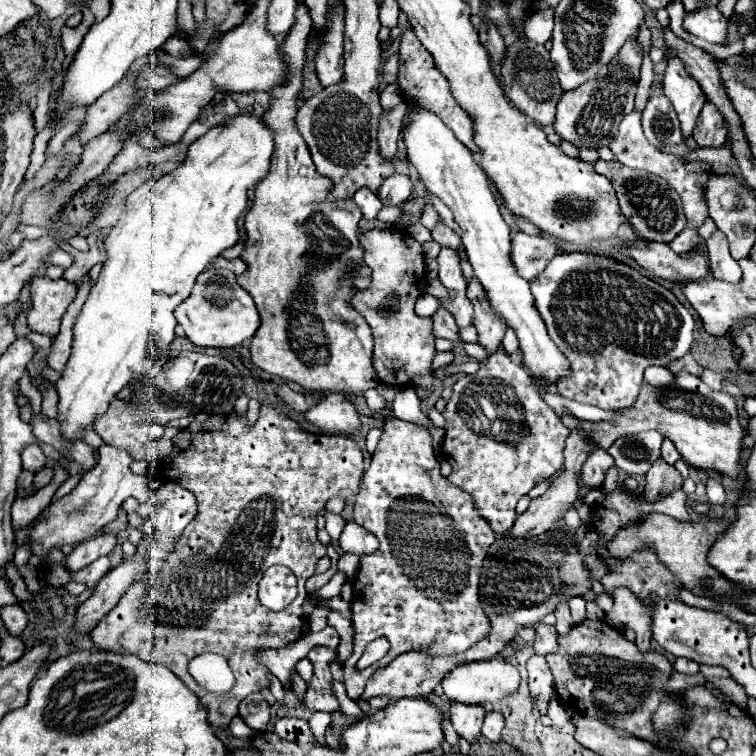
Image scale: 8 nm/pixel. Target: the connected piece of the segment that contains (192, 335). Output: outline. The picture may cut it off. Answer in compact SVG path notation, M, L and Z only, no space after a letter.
M206 269L200 273L192 295L176 307L174 315L194 345L216 349L236 347L250 339L256 333L260 321L252 297L236 283L236 275L228 269Z

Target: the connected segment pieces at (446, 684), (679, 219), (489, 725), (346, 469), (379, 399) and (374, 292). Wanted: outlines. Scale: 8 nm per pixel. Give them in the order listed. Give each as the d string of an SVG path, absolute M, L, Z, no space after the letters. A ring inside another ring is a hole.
M486 659L486 661L472 661L454 667L448 671L442 679L442 689L444 695L452 701L464 701L464 703L498 703L500 699L512 695L518 689L520 683L520 673L516 667L504 663L502 659Z
M598 159L594 163L596 173L608 177L612 181L612 187L616 191L620 209L624 217L628 219L630 227L634 233L648 241L660 241L660 243L670 243L674 237L686 227L686 215L682 209L682 199L680 195L664 181L664 179L622 179L622 167L616 161L602 161Z
M490 711L484 717L484 725L482 725L482 735L488 741L500 741L500 731L504 729L504 717L500 711Z
M116 399L116 401L112 401L108 413L106 413L104 417L100 417L100 421L96 421L94 429L96 429L96 433L98 433L108 445L114 445L114 447L120 447L120 449L128 451L128 453L132 455L132 459L144 459L144 461L150 463L150 467L156 465L156 469L158 469L158 473L160 473L160 477L162 477L164 481L174 481L174 483L178 483L180 487L184 487L184 489L188 489L190 493L194 493L194 497L196 497L196 507L198 507L196 517L188 523L188 527L186 527L186 529L182 531L182 535L178 537L178 541L176 541L176 545L174 545L176 551L172 551L172 555L168 557L166 565L164 565L160 571L148 571L148 573L144 573L140 579L136 579L136 581L126 589L126 593L120 597L118 605L92 629L90 637L92 637L92 641L94 641L94 647L96 647L98 651L132 653L132 655L142 657L142 659L148 661L148 663L162 663L162 665L166 665L166 667L168 667L176 677L180 677L180 679L188 685L188 689L192 689L192 691L198 695L198 699L208 707L208 723L210 723L214 729L228 729L230 721L238 715L238 705L240 705L240 701L242 701L246 695L254 693L254 691L262 691L262 689L270 687L270 675L272 675L272 673L270 673L270 669L268 669L266 665L262 665L262 663L254 657L254 653L256 653L256 651L264 651L264 649L280 649L280 647L284 647L284 645L288 645L288 643L300 639L300 637L304 635L304 631L306 631L306 615L304 615L304 611L302 611L302 605L304 605L304 601L306 601L306 597L308 597L308 593L306 593L306 581L316 573L316 563L318 563L318 559L322 559L322 557L326 555L326 547L324 547L324 545L318 541L318 537L316 537L316 517L318 517L318 513L324 509L324 505L326 505L326 501L328 501L330 497L340 495L340 497L350 499L350 497L354 497L354 495L358 493L360 481L362 481L362 475L364 475L364 455L362 455L360 447L356 445L356 441L352 441L350 437L344 437L344 435L316 435L316 433L308 433L308 431L304 431L296 421L292 421L290 417L286 417L284 413L280 413L280 411L268 407L268 405L262 405L262 407L260 407L258 419L256 419L256 423L254 423L252 427L248 425L246 413L238 413L236 409L228 411L228 413L214 413L214 415L210 415L210 417L208 417L206 421L202 421L202 423L198 423L198 421L190 423L186 429L178 431L178 433L172 437L172 447L174 447L174 449L172 449L170 455L166 455L166 457L162 457L162 459L158 459L156 441L164 437L164 427L162 427L156 419L152 419L152 417L148 415L148 409L142 407L142 405L136 407L132 401ZM270 565L286 565L288 569L292 569L292 573L294 573L296 579L298 579L298 595L296 595L296 599L294 599L288 607L284 607L282 611L270 611L270 609L266 609L266 607L258 601L258 583L260 583L260 577L264 575L264 571L266 571ZM202 653L218 653L218 655L226 657L226 661L228 661L228 665L230 665L230 669L234 671L234 677L236 677L236 683L234 683L234 687L232 687L228 693L212 693L212 691L200 689L200 685L198 685L198 683L194 681L194 677L188 673L188 663L190 663L190 659L194 659L196 655L202 655Z
M370 389L368 393L364 393L364 397L366 397L366 401L368 401L368 407L370 407L374 413L382 413L382 411L388 407L388 403L384 401L384 397L382 397L376 389Z
M398 227L370 229L360 233L360 245L364 249L364 265L372 269L370 287L356 291L350 299L350 305L366 319L374 337L374 355L372 363L382 383L398 387L404 383L416 383L424 389L430 389L436 379L430 371L434 359L434 337L432 337L432 319L418 317L414 313L416 299L424 293L426 271L424 271L424 253L422 245L410 237L408 231Z

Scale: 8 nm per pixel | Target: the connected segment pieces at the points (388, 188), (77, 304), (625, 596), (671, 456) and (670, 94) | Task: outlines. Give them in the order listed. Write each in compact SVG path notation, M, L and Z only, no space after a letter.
M392 175L382 181L376 195L384 205L402 205L412 197L412 181L408 175Z
M86 277L80 285L78 285L78 295L76 299L70 303L68 311L64 313L62 317L62 327L60 327L60 333L54 337L54 343L52 343L52 351L50 351L50 357L48 357L48 367L56 369L56 371L62 371L68 357L70 357L70 343L72 343L72 325L76 321L76 315L78 311L82 309L86 297L88 297L88 291L92 287L92 279Z
M616 589L614 593L614 607L606 613L606 621L614 627L626 625L636 631L636 647L642 653L650 651L650 639L648 633L648 609L640 605L638 597L630 593L628 589Z
M664 439L664 441L662 441L662 457L664 457L668 463L672 463L672 465L680 459L680 453L678 453L678 449L674 447L674 443L672 443L670 439Z
M674 55L668 57L668 69L664 73L662 87L664 87L664 95L672 101L678 113L682 137L688 139L696 125L700 109L706 103L706 97L700 85L684 69L684 63Z

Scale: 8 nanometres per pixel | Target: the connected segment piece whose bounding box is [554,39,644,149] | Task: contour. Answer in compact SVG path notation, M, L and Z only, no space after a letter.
M630 39L622 45L618 55L612 57L608 67L606 69L602 67L598 71L598 77L594 81L588 81L572 91L566 91L558 105L554 131L576 147L598 149L602 145L610 145L616 125L620 125L622 117L634 109L642 55L644 55L644 49L640 47L638 39Z

